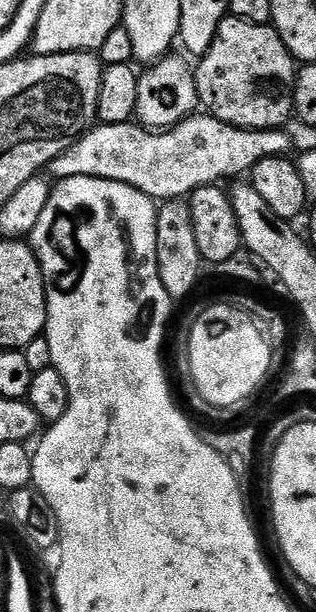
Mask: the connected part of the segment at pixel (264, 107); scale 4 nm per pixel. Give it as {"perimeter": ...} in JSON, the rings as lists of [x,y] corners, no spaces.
{"perimeter":[[[226,16],[207,53],[194,66],[199,104],[208,114],[241,129],[281,129],[295,111],[297,62],[274,24],[245,23]]]}

